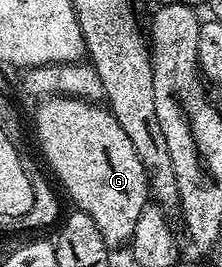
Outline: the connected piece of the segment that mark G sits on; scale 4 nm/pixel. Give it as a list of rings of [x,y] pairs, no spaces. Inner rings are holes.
[[[49,97],[40,105],[43,106],[35,113],[35,133],[51,164],[50,172],[59,176],[60,183],[75,200],[74,208],[97,223],[97,231],[101,231],[109,247],[126,246],[135,233],[144,207],[149,203],[147,173],[143,169],[143,161],[137,159],[137,151],[133,151],[129,135],[125,135],[121,123],[117,123],[110,109],[94,101],[82,101],[80,97]]]

